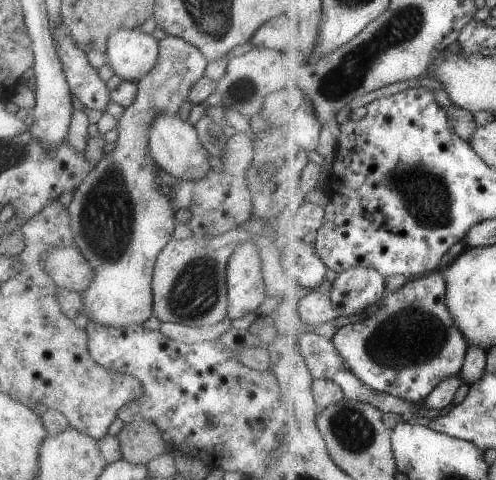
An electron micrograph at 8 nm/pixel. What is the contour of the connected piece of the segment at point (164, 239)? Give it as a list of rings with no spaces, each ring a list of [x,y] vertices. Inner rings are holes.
[[[167,35],[158,41],[158,54],[154,66],[137,81],[138,92],[134,96],[134,102],[124,109],[122,118],[117,121],[118,138],[114,142],[116,144],[114,150],[104,154],[88,172],[88,176],[73,192],[72,201],[66,208],[68,226],[72,232],[72,245],[78,248],[78,252],[84,256],[92,271],[91,284],[88,284],[88,288],[84,288],[84,292],[80,292],[82,312],[88,316],[88,321],[92,320],[98,326],[102,324],[102,328],[141,325],[152,315],[150,282],[154,262],[158,252],[171,240],[170,236],[177,222],[170,200],[158,192],[157,165],[154,160],[150,160],[146,148],[146,130],[150,128],[154,116],[158,116],[160,112],[177,114],[181,104],[187,101],[192,86],[204,75],[206,66],[206,58],[198,48],[186,40]]]

